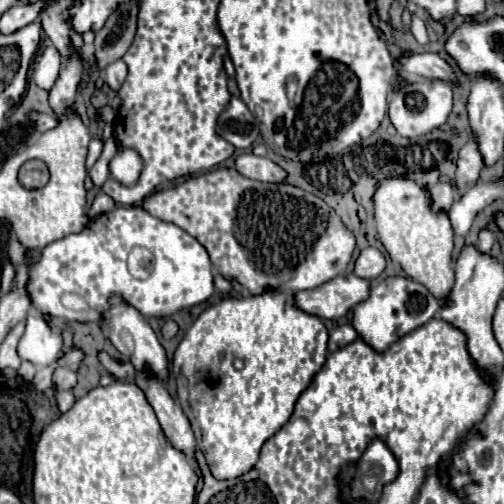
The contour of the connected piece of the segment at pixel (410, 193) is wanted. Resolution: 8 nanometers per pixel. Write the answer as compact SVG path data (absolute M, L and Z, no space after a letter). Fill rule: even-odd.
M382 178L376 184L372 202L376 230L392 262L400 264L412 280L424 284L436 298L446 298L454 282L454 232L448 216L444 212L432 212L426 188L408 178Z

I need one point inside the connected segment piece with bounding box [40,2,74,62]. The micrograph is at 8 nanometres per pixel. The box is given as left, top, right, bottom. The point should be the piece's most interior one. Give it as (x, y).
(54, 26)

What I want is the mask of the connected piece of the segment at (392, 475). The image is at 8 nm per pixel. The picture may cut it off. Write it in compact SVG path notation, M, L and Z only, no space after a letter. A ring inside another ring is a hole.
M372 438L372 442L364 450L364 460L380 462L384 466L384 482L394 482L400 474L398 458L392 454L388 444L380 438Z

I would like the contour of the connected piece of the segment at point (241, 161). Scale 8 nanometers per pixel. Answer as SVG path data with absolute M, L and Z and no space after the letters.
M252 152L238 154L234 166L242 176L260 182L282 182L286 178L286 172L278 164L274 164L270 158L254 156Z

